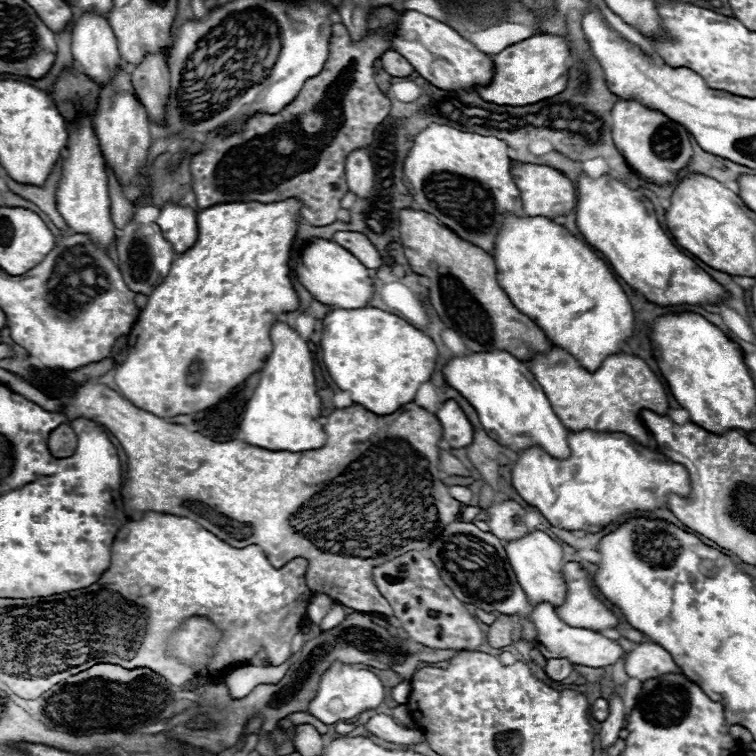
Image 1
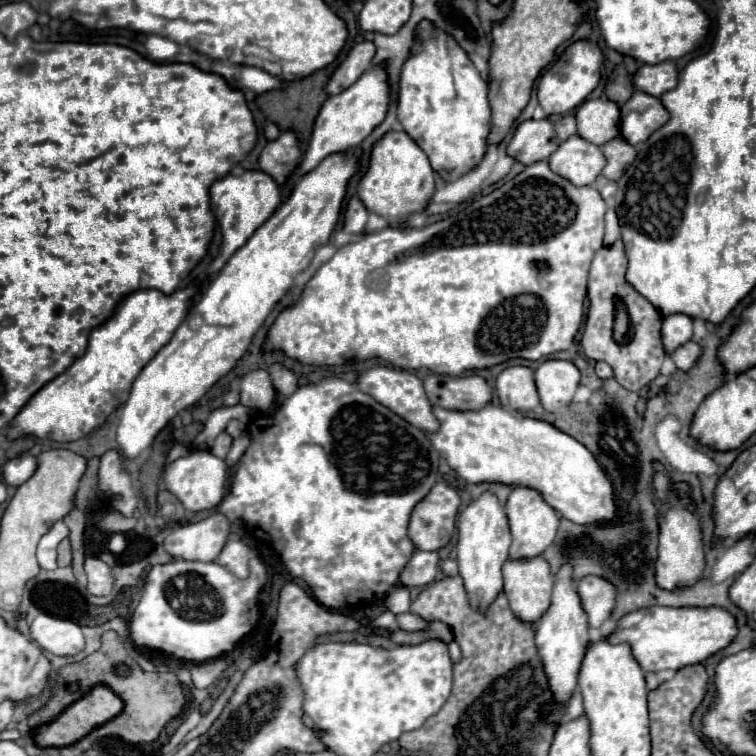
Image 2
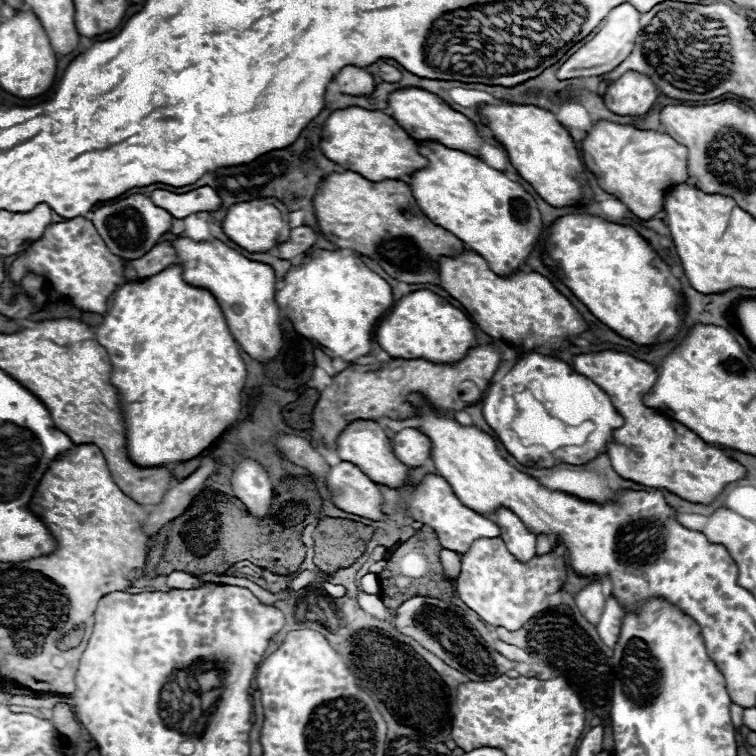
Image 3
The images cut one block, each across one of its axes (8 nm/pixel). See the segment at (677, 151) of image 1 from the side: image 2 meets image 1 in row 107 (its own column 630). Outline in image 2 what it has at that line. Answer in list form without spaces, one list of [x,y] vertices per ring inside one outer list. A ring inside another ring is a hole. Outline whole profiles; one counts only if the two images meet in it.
[[[654,606],[654,608],[644,608],[626,614],[618,628],[610,634],[610,642],[626,642],[632,646],[632,654],[636,662],[642,666],[644,672],[658,672],[658,670],[678,670],[682,666],[698,664],[710,658],[712,654],[724,650],[734,642],[738,636],[738,624],[736,618],[726,612],[724,608],[710,606],[710,608],[666,608],[666,606]]]

